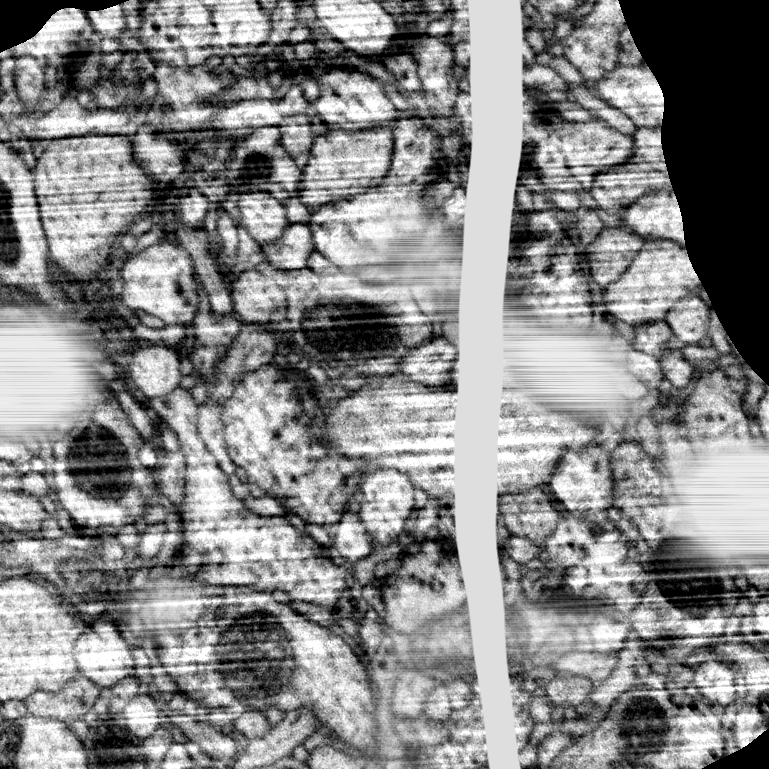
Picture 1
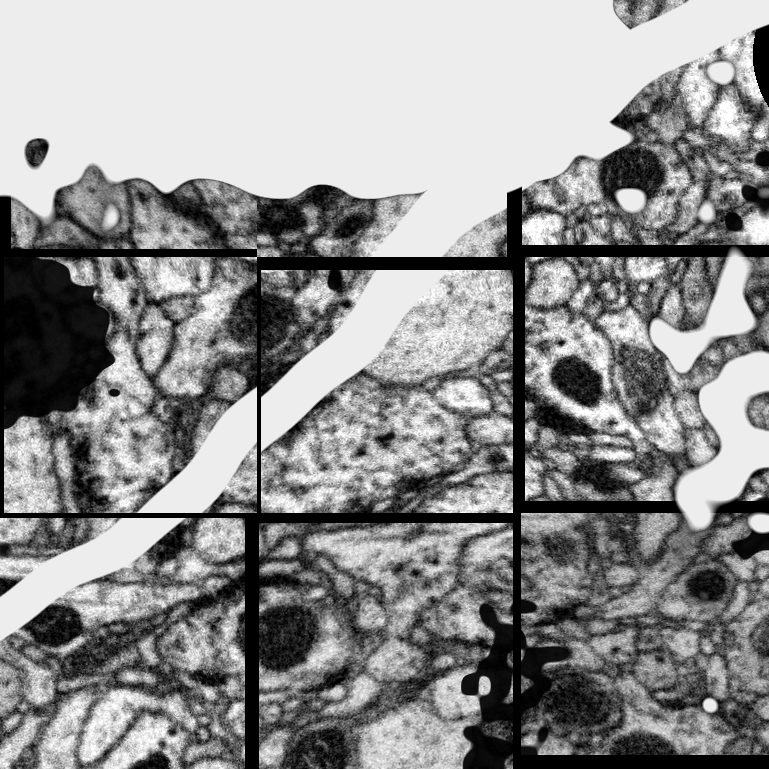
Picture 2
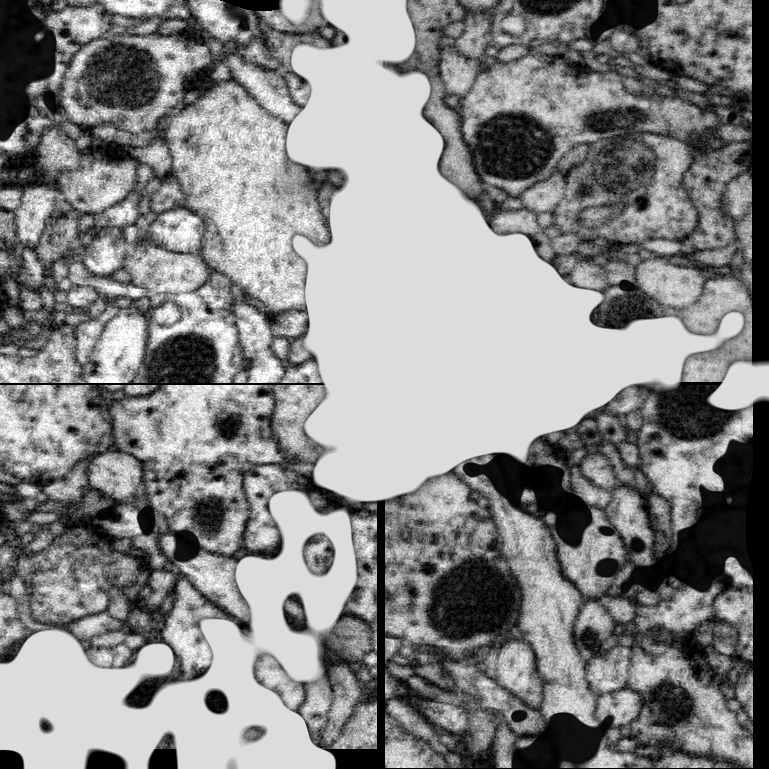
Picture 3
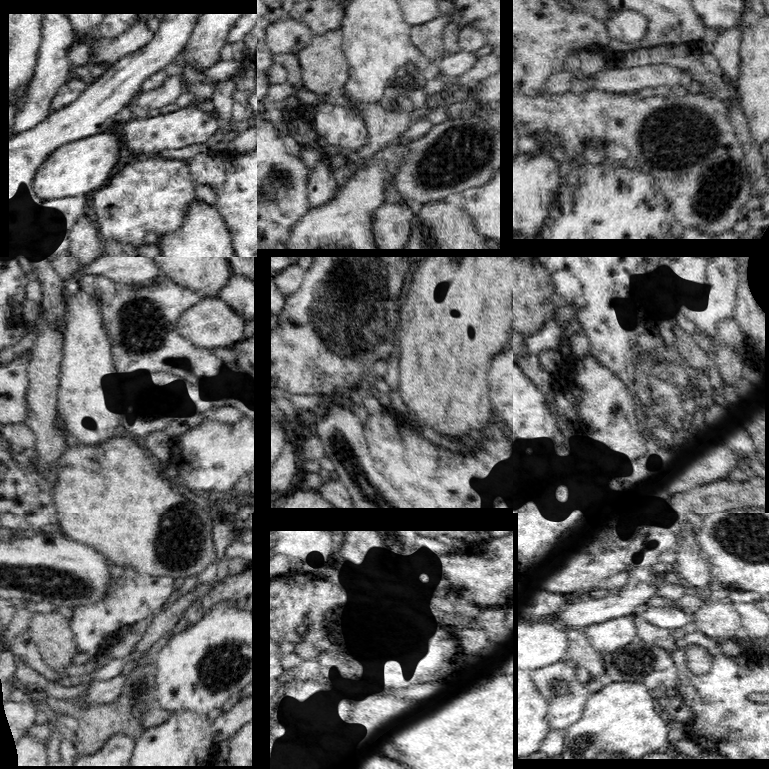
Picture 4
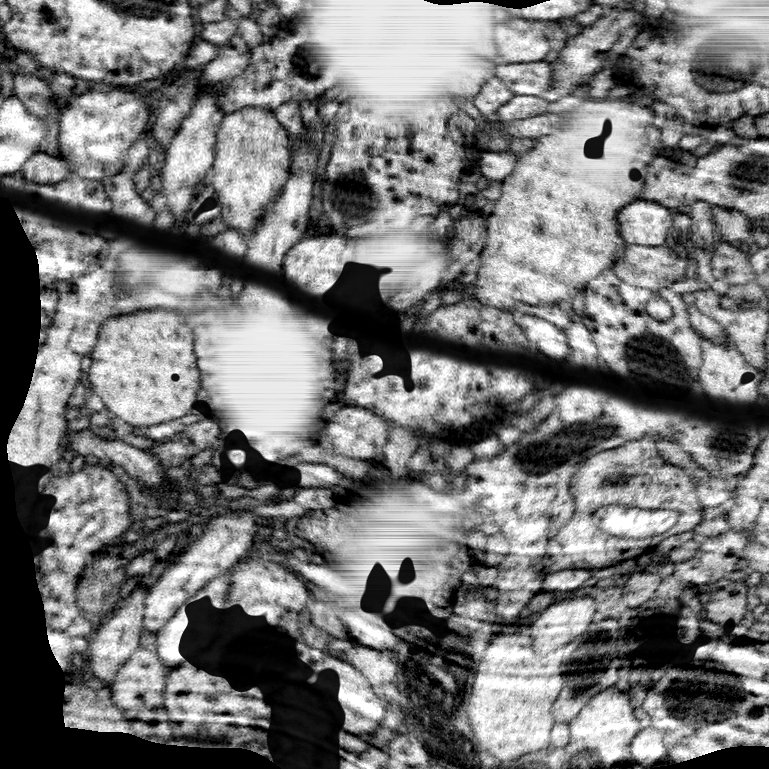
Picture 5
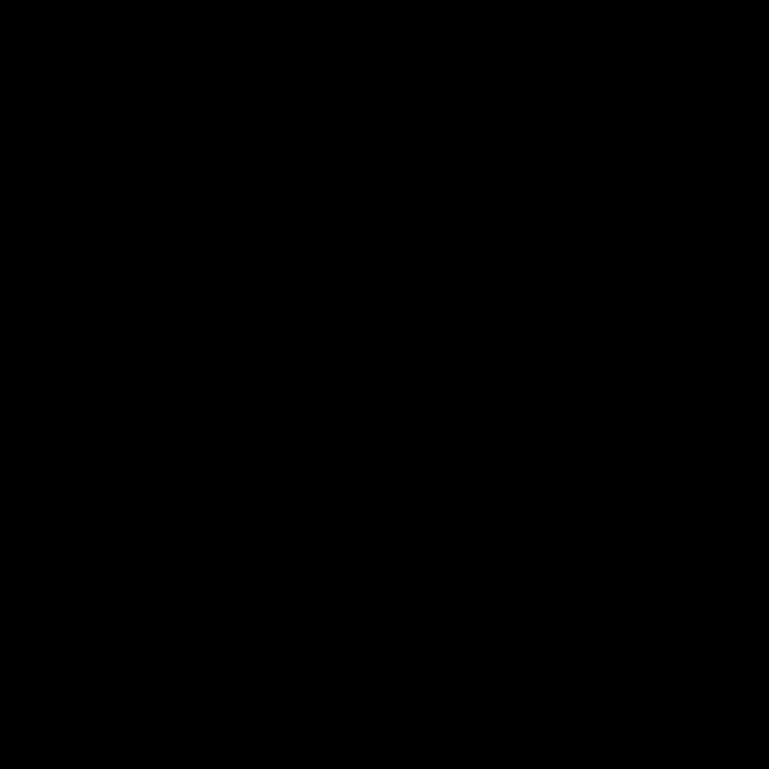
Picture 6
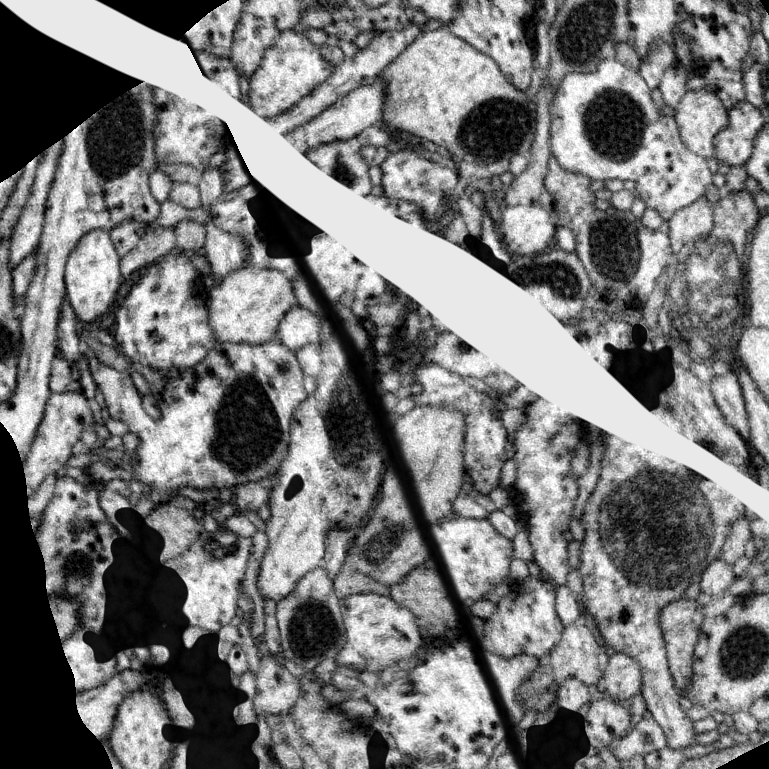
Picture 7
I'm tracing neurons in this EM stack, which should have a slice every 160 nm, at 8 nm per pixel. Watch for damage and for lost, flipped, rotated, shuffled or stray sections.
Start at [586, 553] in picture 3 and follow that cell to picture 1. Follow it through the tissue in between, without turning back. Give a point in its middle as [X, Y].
[341, 164]

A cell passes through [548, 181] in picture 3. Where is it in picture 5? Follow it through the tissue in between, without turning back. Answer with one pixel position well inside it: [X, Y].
[713, 492]

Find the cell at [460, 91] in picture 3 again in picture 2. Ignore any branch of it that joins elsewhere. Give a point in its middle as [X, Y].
[702, 456]

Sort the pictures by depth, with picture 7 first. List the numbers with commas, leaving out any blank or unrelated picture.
7, 4, 1, 2, 5, 3

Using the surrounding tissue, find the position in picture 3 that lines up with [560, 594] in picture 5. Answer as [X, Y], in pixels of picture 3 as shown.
[668, 257]

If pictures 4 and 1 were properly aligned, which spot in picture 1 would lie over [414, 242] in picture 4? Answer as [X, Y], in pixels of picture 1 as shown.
[447, 400]

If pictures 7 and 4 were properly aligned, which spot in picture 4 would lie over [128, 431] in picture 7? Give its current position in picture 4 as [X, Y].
[242, 109]

